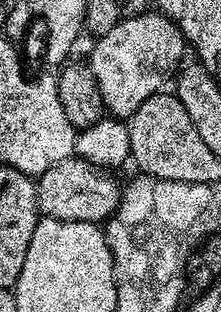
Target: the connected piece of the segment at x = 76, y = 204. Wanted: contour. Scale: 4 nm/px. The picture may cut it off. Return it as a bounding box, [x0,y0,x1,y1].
[35,156,122,224]

